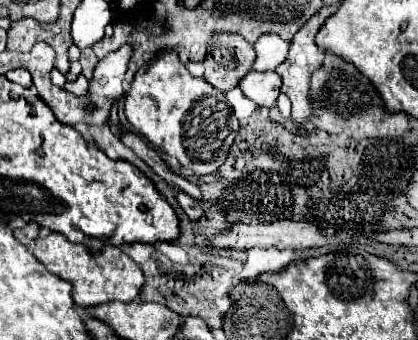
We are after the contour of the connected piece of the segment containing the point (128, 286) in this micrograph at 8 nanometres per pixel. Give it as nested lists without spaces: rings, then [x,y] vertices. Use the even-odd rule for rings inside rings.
[[[50,232],[46,238],[38,238],[34,242],[32,254],[48,268],[48,272],[52,272],[72,284],[72,298],[82,308],[104,304],[110,300],[132,302],[138,298],[138,294],[146,282],[140,266],[116,246],[108,246],[100,254],[90,254],[86,246],[72,244],[66,240],[66,236],[58,234],[58,232]]]

